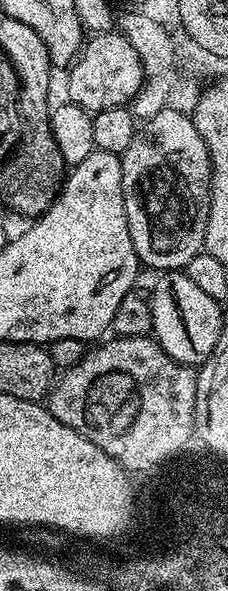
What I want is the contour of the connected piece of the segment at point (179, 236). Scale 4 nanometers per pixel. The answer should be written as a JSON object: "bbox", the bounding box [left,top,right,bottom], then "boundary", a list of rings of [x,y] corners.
{"bbox":[120,106,212,270],"boundary":[[[165,106],[158,114],[154,114],[154,118],[143,121],[134,142],[130,142],[128,149],[120,156],[122,194],[130,242],[134,242],[134,250],[141,265],[160,268],[156,270],[182,270],[190,258],[204,251],[212,197],[212,163],[206,142],[202,142],[202,134],[198,134],[191,115],[172,107]]]}

